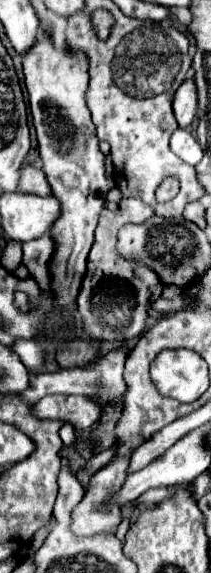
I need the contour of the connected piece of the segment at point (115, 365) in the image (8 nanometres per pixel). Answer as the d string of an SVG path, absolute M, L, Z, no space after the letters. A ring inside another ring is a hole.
M118 347L114 351L110 351L98 365L94 365L92 369L64 369L58 373L44 373L44 375L30 375L30 385L24 393L16 393L20 399L24 399L26 403L36 403L46 395L52 393L64 393L64 395L86 395L86 397L98 397L98 401L102 403L116 403L124 391L126 391L126 383L122 377L124 371L124 361L126 361L126 347Z

